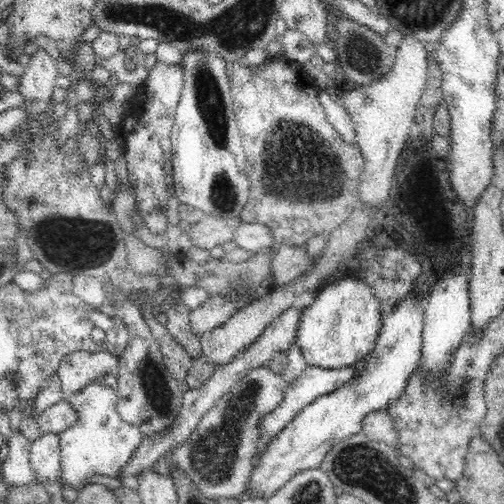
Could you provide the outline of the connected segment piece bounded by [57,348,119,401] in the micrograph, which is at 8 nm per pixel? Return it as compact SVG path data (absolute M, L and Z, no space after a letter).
M100 348L98 352L74 351L65 354L59 370L57 371L62 381L62 399L70 400L76 392L80 392L92 381L107 375L119 377L119 358Z

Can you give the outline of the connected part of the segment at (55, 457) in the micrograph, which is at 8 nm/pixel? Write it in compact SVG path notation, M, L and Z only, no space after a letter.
M56 433L43 434L31 443L30 465L36 471L37 482L52 480L61 484L60 461L59 436Z

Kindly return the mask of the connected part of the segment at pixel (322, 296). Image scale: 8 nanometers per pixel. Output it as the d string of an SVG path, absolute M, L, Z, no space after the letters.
M340 278L340 280L337 279L323 288L322 292L316 296L312 306L304 308L300 317L295 343L301 349L303 358L310 366L330 370L352 367L368 357L373 351L383 326L382 322L381 305L376 299L372 287L367 286L364 280Z

